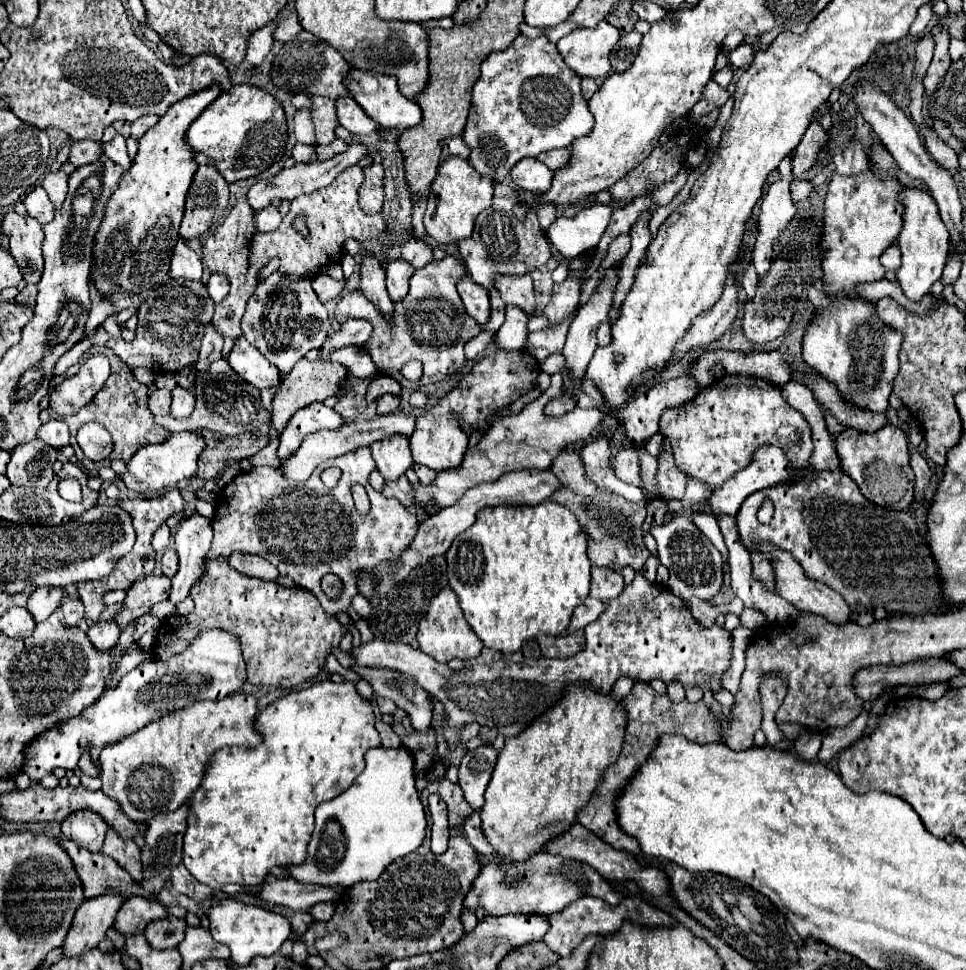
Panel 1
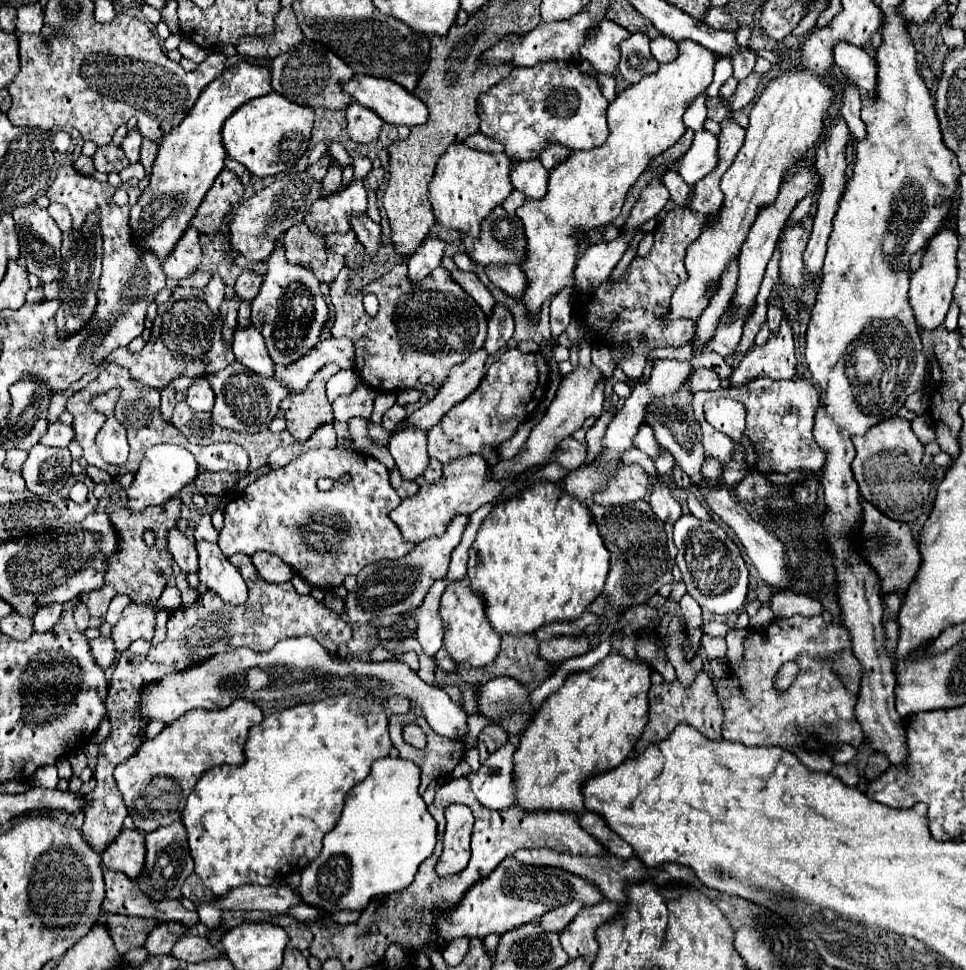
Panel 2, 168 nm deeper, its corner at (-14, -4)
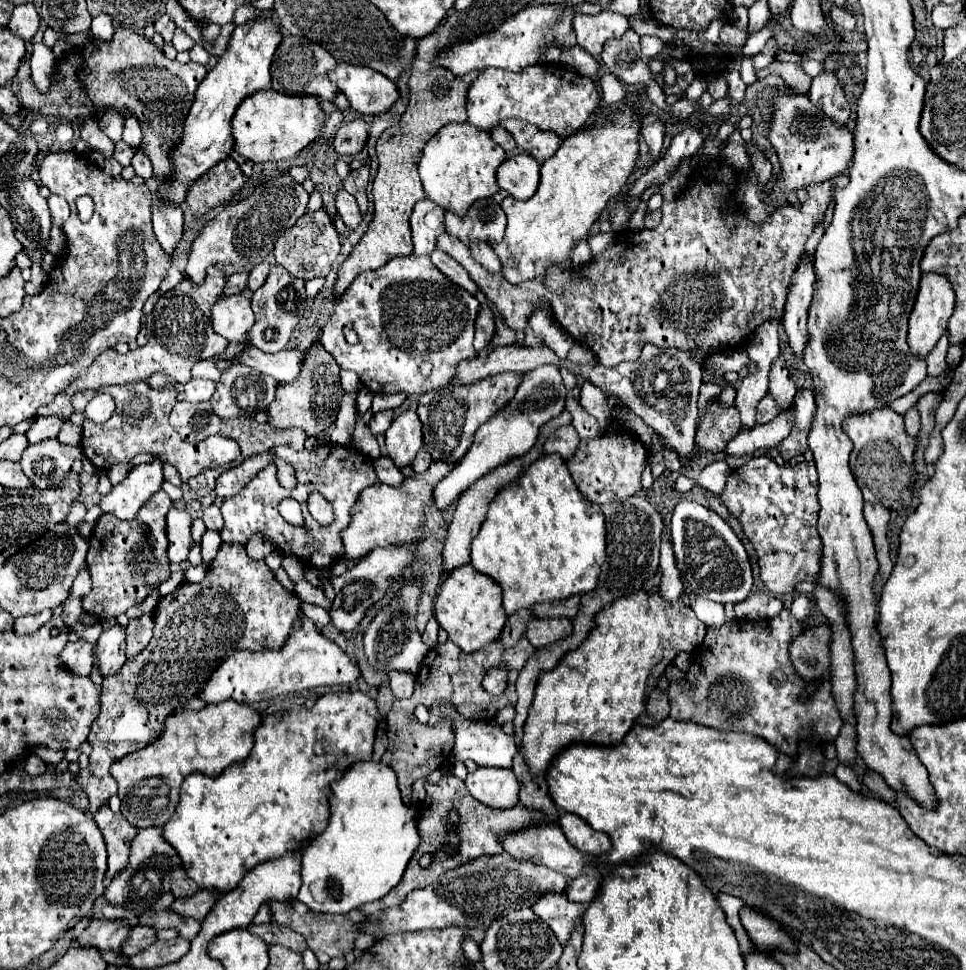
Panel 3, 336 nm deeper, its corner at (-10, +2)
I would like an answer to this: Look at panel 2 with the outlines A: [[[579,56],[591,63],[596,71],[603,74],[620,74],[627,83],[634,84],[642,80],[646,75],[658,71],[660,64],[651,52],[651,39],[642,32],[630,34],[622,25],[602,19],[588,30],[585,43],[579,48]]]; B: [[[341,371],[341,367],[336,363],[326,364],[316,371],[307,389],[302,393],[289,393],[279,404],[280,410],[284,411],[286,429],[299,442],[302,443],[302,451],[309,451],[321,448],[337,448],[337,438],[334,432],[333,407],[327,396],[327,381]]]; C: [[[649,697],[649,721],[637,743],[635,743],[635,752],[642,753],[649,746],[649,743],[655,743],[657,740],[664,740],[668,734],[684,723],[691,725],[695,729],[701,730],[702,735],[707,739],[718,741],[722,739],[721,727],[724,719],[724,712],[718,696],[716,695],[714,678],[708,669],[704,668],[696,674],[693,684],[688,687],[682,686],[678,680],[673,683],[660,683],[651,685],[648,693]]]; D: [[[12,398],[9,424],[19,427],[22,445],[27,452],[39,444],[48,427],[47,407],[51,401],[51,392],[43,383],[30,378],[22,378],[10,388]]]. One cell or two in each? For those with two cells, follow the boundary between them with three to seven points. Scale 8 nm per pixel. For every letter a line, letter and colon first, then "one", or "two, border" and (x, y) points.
A: two, border (630, 36), (619, 45), (616, 72)
B: two, border (332, 423), (325, 422), (305, 440)
C: one
D: one

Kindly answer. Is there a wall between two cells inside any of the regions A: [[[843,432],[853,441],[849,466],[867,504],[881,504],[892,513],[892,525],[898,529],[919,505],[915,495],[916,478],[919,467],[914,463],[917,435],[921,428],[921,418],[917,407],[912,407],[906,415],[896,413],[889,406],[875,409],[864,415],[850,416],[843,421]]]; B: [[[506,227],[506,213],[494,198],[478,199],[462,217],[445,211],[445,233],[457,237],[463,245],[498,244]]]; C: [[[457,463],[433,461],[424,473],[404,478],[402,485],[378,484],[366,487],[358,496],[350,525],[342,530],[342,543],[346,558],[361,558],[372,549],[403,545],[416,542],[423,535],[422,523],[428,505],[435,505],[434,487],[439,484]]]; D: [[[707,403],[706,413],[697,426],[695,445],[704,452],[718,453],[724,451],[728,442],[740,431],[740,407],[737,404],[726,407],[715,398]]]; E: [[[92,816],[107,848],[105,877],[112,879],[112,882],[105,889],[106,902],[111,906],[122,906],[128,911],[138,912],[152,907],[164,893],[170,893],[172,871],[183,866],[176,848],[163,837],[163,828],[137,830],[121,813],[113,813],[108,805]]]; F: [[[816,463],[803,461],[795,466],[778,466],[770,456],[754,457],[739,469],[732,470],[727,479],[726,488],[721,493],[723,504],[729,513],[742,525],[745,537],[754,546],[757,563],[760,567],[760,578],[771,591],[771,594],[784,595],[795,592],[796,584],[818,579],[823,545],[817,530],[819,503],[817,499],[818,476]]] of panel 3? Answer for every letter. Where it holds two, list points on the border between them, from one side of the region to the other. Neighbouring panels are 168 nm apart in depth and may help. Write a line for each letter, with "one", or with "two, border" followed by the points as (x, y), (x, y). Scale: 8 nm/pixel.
A: two, border (904, 416), (904, 428), (915, 438)
B: one
C: one
D: one
E: two, border (138, 830), (129, 846), (129, 861), (126, 867), (118, 872), (112, 880)
F: one

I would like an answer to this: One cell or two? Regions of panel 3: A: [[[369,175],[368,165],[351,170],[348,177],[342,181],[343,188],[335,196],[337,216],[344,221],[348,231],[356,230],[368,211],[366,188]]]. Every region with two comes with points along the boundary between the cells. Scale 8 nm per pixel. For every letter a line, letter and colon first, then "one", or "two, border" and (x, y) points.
A: two, border (342, 188), (345, 188), (354, 197), (359, 210), (363, 214)

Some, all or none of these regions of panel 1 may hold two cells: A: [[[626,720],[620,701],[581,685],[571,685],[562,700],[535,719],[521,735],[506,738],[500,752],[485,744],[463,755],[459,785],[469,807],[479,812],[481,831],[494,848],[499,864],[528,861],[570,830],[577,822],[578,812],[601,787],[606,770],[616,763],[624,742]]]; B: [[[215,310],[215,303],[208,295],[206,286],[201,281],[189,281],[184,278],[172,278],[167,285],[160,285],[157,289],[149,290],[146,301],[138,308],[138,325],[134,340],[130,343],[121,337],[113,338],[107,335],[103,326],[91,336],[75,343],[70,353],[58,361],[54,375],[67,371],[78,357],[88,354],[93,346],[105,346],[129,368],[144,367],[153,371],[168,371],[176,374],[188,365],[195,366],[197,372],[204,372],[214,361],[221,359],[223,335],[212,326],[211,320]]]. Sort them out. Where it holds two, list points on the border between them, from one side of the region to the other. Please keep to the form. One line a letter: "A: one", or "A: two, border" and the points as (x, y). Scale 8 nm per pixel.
A: two, border (499, 752), (484, 791), (483, 804), (478, 811)
B: two, border (210, 323), (201, 338), (195, 365)

